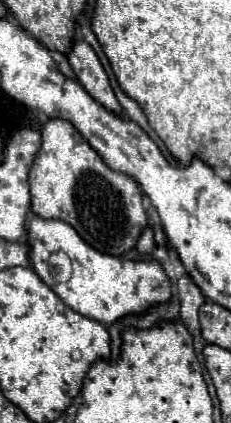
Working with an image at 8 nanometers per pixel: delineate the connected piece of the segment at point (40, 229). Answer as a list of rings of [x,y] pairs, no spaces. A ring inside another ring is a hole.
[[[32,216],[26,226],[26,236],[28,236],[26,244],[30,246],[28,260],[30,260],[32,270],[74,312],[78,312],[86,318],[92,318],[102,324],[112,324],[114,320],[118,320],[126,314],[138,314],[154,304],[168,302],[172,296],[172,284],[158,262],[150,262],[150,260],[132,262],[132,260],[122,260],[116,256],[100,254],[98,250],[90,248],[74,232],[74,228],[70,228],[70,224],[66,224],[62,220],[46,220],[46,218]],[[58,250],[66,252],[68,258],[72,260],[72,276],[66,284],[54,282],[54,276],[50,274],[50,268],[48,268],[50,254],[54,254]]]

